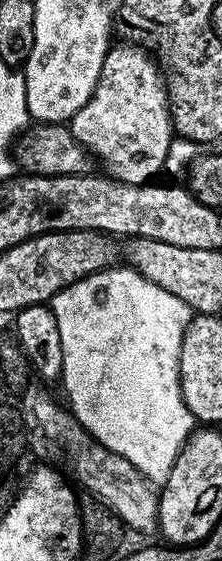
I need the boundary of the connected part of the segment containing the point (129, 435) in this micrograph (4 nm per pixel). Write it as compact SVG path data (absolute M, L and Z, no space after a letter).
M119 265L114 269L101 271L97 275L77 280L64 291L56 293L54 299L50 300L49 306L57 317L57 329L61 329L61 353L63 354L61 384L63 383L63 391L67 394L65 403L71 414L98 443L105 445L105 449L125 457L125 461L133 464L153 485L166 483L185 441L197 427L197 420L193 417L189 405L185 405L185 397L181 393L181 381L179 380L181 341L185 337L185 329L191 324L193 318L191 307L185 305L185 301L181 301L181 297L173 297L173 293L167 293L165 289L161 289L161 285L153 285L153 281L149 281L140 271L127 265Z

